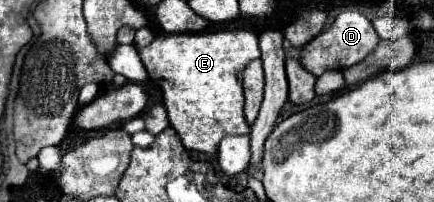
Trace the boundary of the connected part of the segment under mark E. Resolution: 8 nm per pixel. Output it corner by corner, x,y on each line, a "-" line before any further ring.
220,30
220,32
202,32
202,34
162,34
152,46
142,48
140,58
150,74
150,78
162,88
164,106
168,112
170,126
176,130
178,138
186,150
216,154
218,144
224,136
250,134
250,126
244,120
244,92
240,72
256,58
260,58
258,36
252,30

